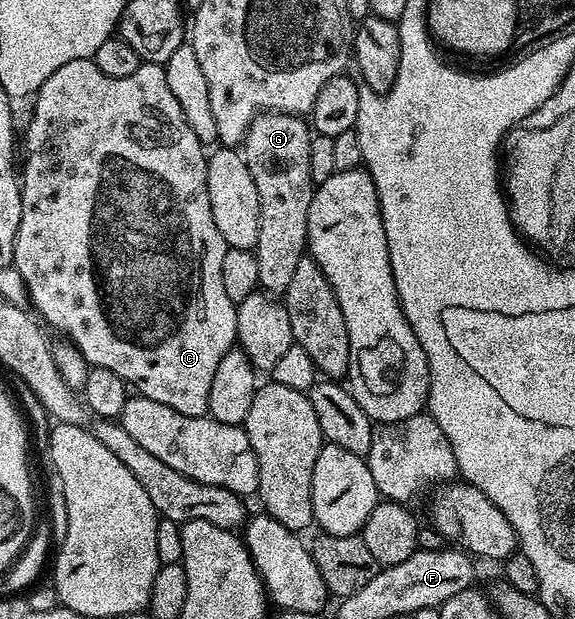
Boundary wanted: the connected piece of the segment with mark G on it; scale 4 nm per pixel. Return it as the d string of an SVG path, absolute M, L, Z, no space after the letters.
M261 113L249 125L241 154L259 198L259 232L253 248L259 270L259 287L279 297L289 289L297 263L307 251L309 205L317 184L309 173L309 149L313 138L306 118Z

